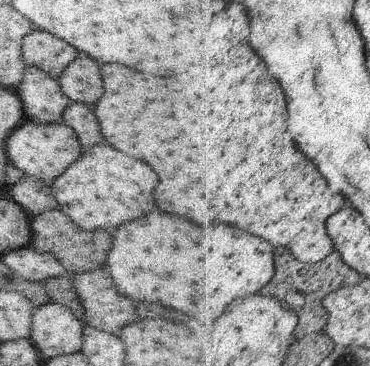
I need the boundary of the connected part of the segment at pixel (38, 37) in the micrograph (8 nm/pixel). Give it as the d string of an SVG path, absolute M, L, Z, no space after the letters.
M40 29L31 32L22 41L22 56L26 67L38 67L55 80L61 77L78 55L71 44Z

